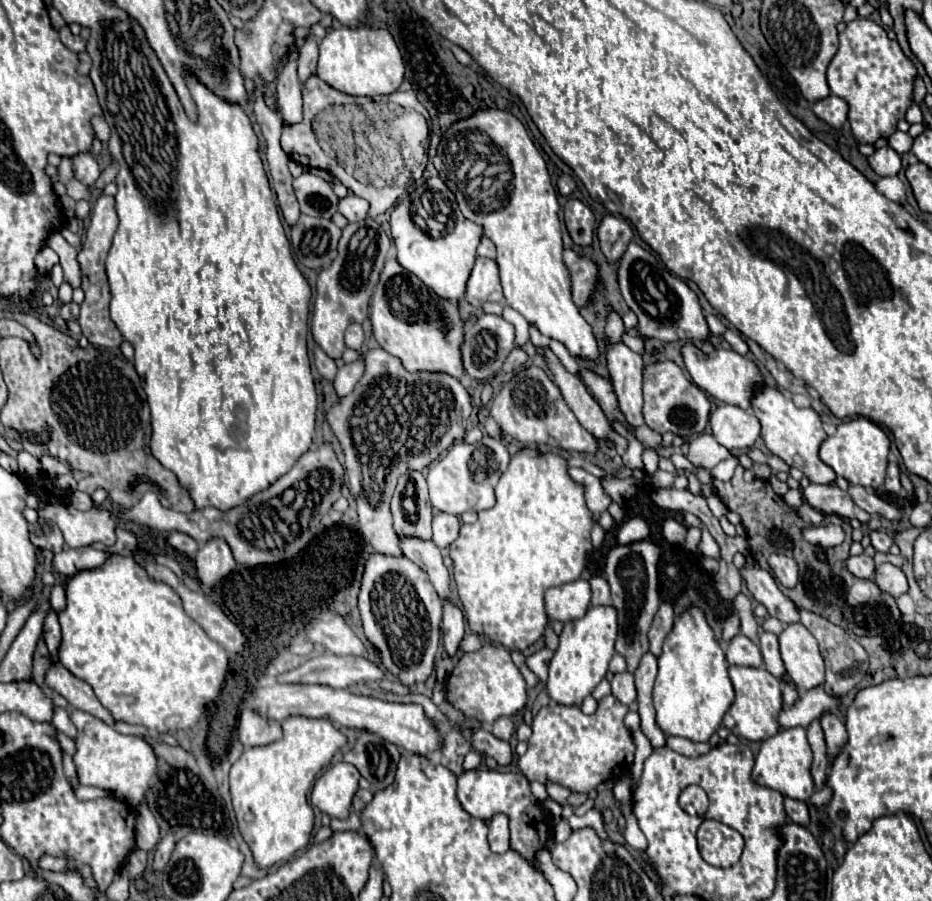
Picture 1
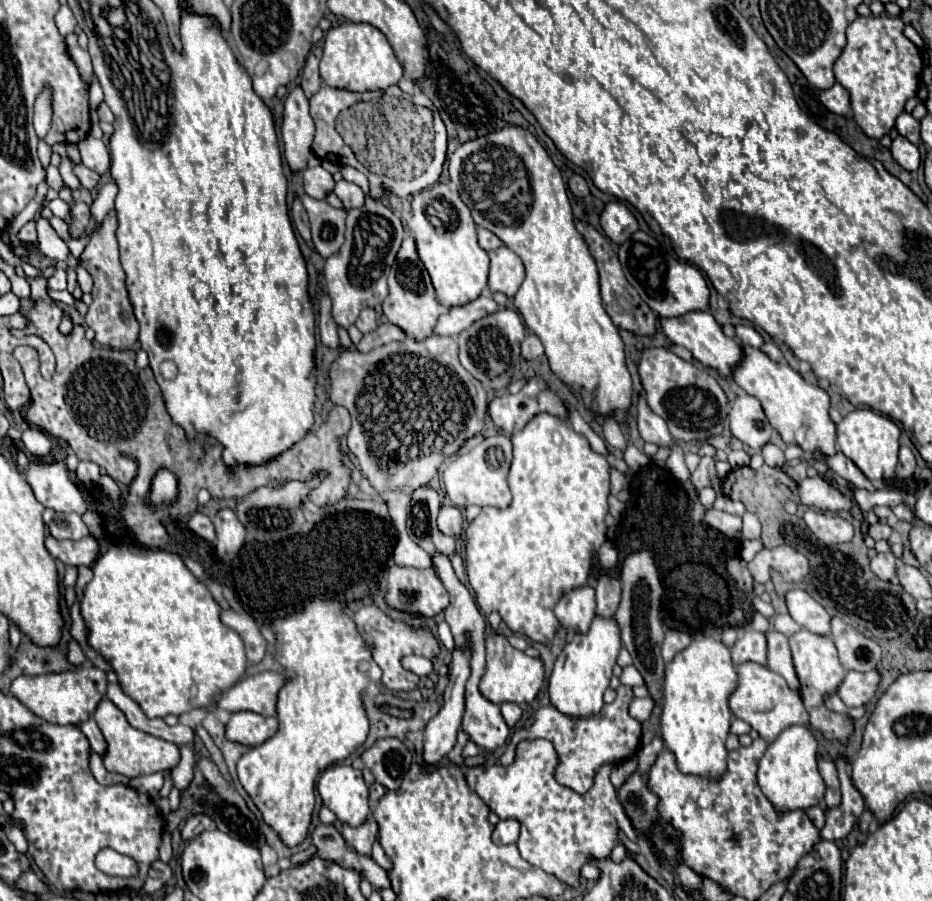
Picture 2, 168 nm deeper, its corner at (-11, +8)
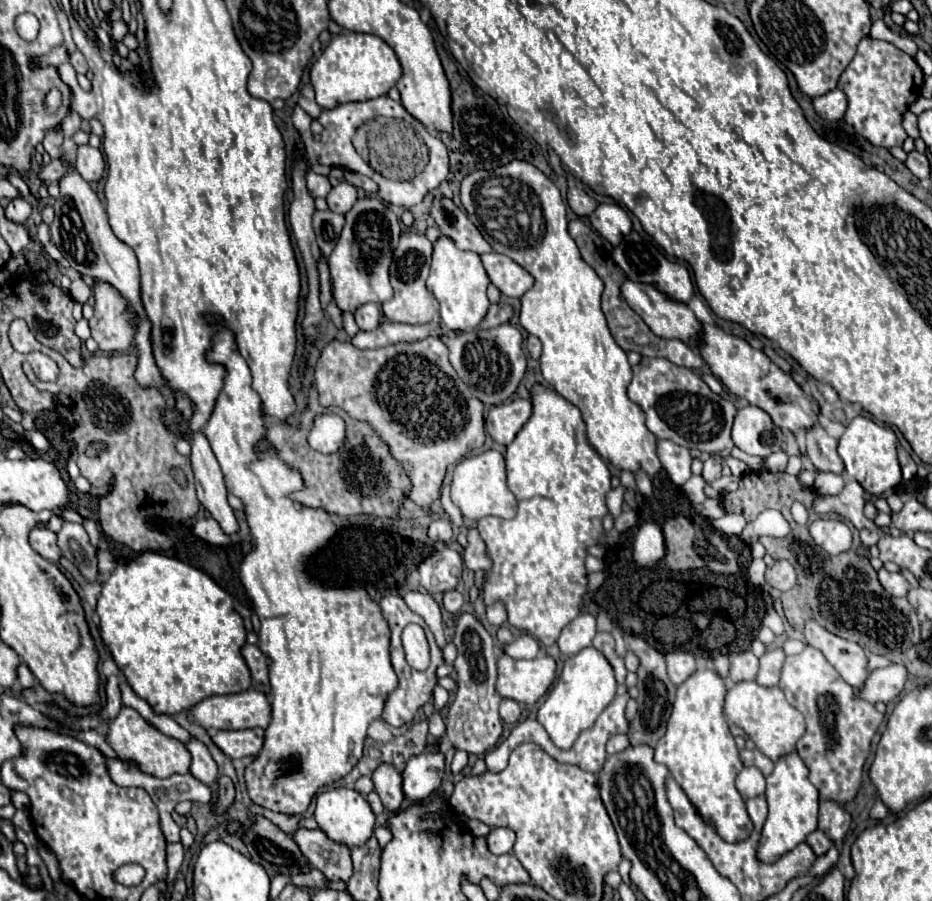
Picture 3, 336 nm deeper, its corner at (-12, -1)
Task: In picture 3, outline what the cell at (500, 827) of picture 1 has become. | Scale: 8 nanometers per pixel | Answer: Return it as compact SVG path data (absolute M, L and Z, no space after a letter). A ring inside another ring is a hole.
M494 827L486 835L486 845L488 845L490 853L494 853L494 855L510 853L512 847L514 847L514 841L516 841L514 831L512 829L504 829L504 827Z

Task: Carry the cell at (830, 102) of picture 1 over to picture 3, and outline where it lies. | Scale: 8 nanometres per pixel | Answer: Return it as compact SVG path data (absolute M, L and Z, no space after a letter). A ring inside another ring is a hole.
M832 89L832 91L814 99L814 111L826 121L842 119L846 113L846 107L848 107L846 95L840 89Z

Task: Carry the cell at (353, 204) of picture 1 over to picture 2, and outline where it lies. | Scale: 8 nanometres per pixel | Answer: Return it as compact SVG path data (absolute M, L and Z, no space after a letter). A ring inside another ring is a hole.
M347 180L337 182L333 192L339 196L339 200L343 202L343 206L345 206L347 210L351 210L351 208L361 208L361 206L365 204L365 198L367 198L365 192L363 192L357 184L351 184L351 182L347 182Z

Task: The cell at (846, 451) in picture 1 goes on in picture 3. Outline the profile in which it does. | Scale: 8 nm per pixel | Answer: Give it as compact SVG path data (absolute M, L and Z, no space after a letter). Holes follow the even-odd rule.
M856 417L848 423L844 435L840 437L838 455L844 461L846 473L852 479L856 479L866 493L880 497L882 493L886 493L888 489L896 487L902 481L896 445L898 445L898 439L890 427L876 425L872 419L866 419L866 417Z

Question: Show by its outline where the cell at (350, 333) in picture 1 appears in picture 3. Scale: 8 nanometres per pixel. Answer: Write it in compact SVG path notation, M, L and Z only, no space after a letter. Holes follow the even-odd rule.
M364 303L364 305L360 305L360 309L356 309L354 317L362 331L372 331L380 323L380 309L376 303Z

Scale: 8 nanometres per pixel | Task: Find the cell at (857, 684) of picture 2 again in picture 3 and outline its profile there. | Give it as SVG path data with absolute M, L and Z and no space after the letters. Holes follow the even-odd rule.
M888 665L884 669L876 669L866 679L866 685L862 691L858 691L860 699L866 699L870 703L890 703L900 695L908 681L908 671L904 665Z

